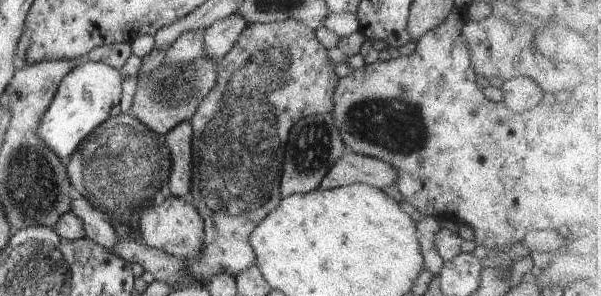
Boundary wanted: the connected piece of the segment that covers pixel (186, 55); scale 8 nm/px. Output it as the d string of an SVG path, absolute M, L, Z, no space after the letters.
M194 30L180 35L169 47L162 64L187 64L200 57L205 49L203 33L202 30Z

